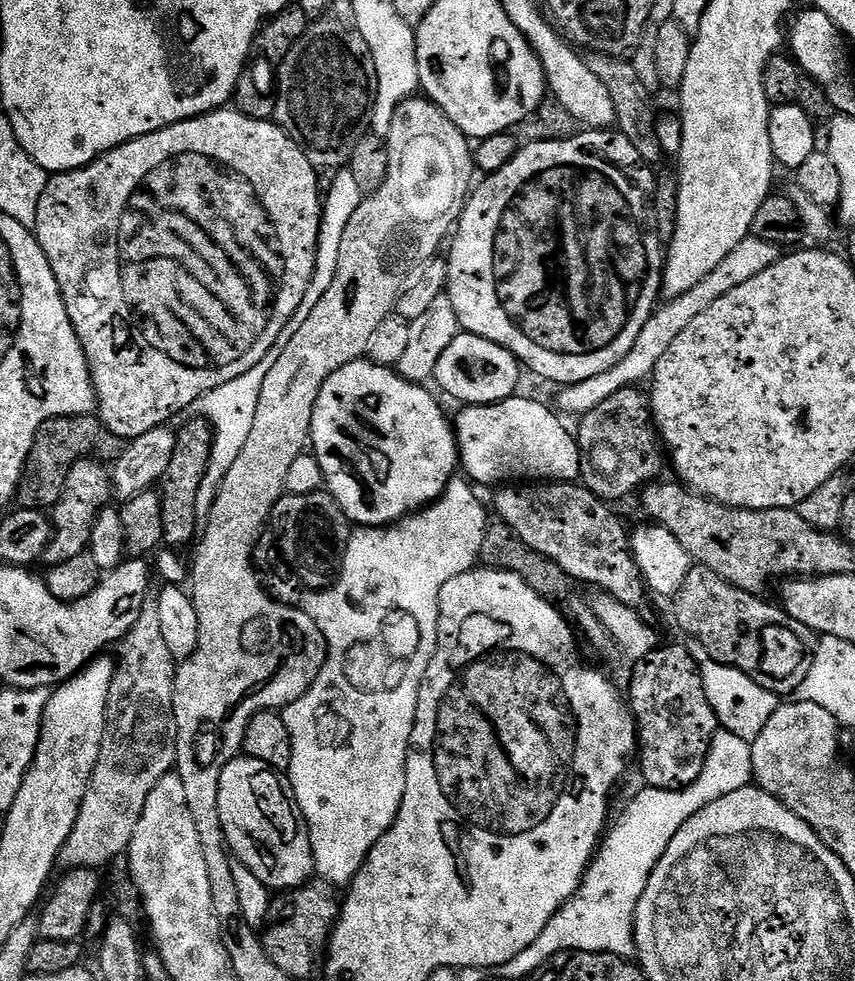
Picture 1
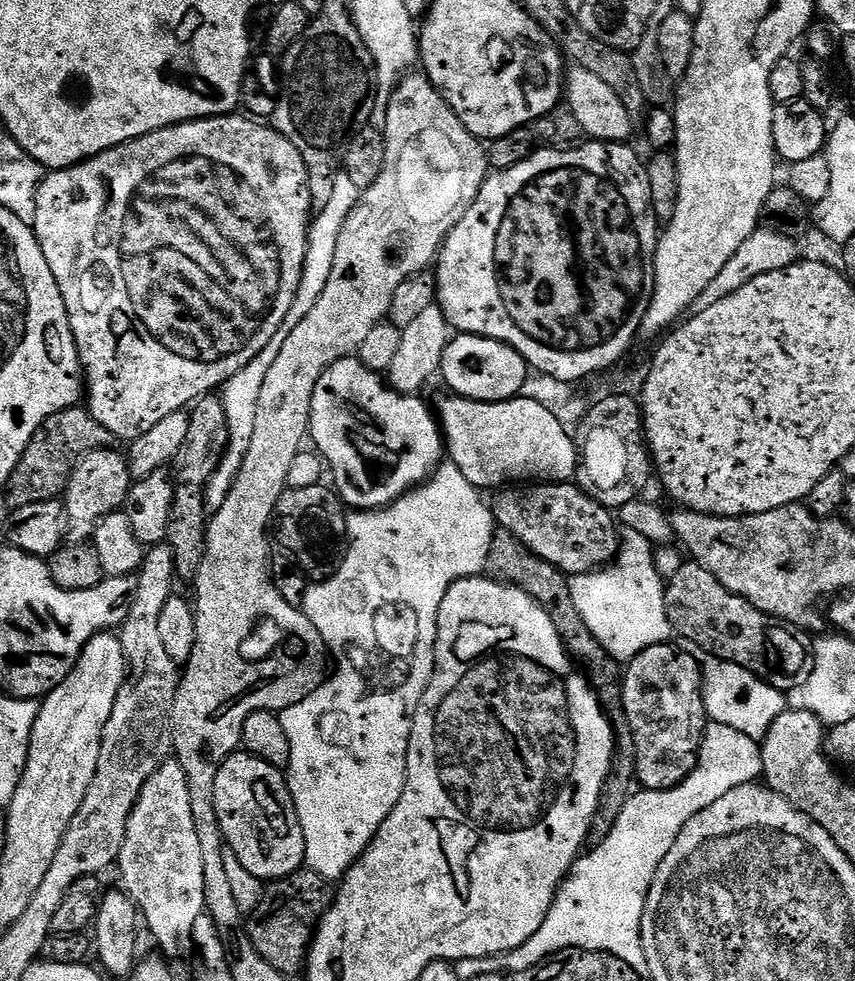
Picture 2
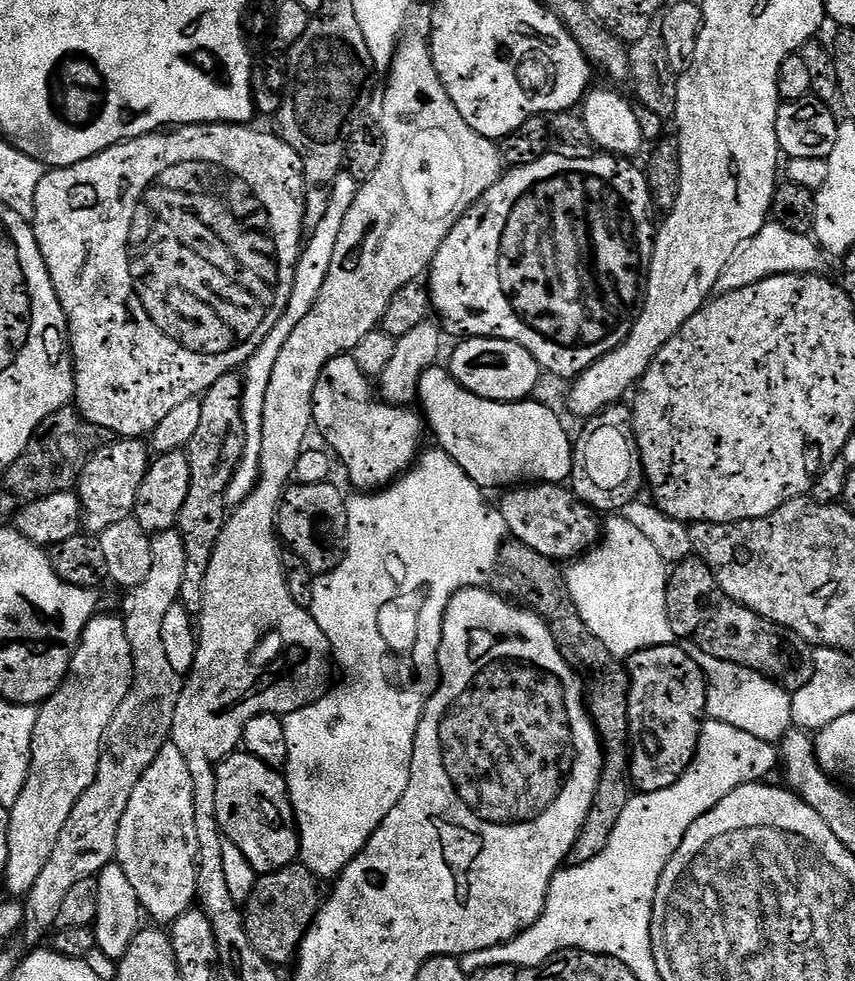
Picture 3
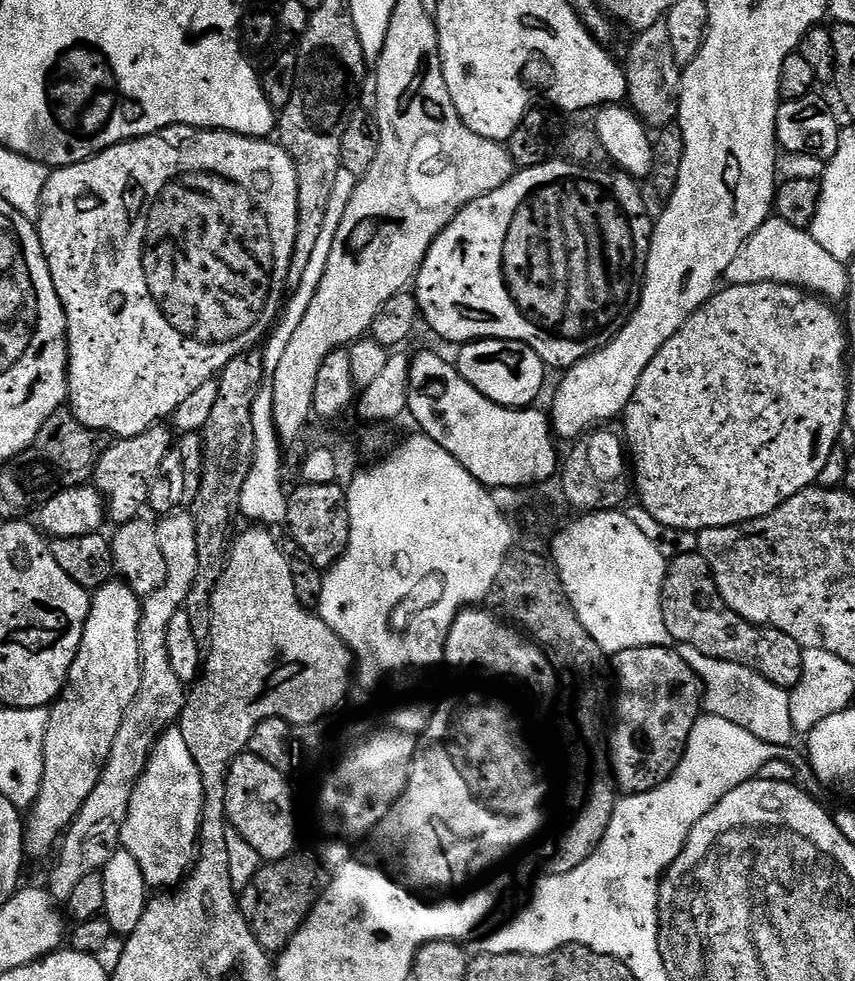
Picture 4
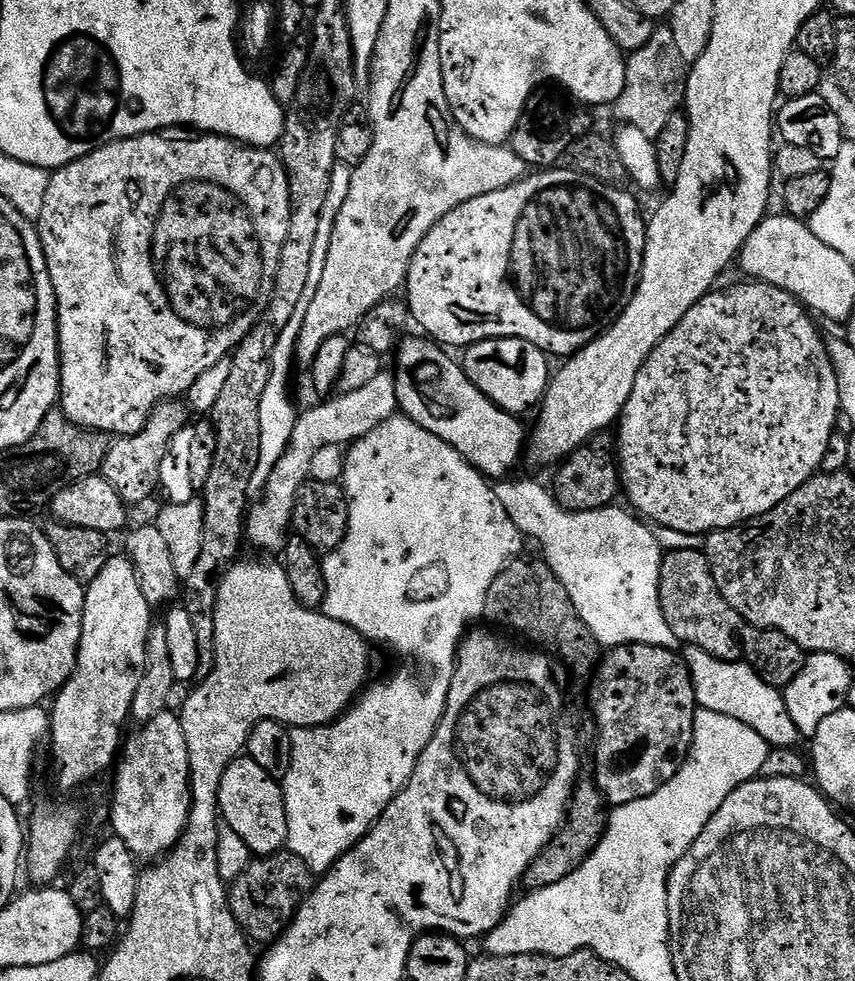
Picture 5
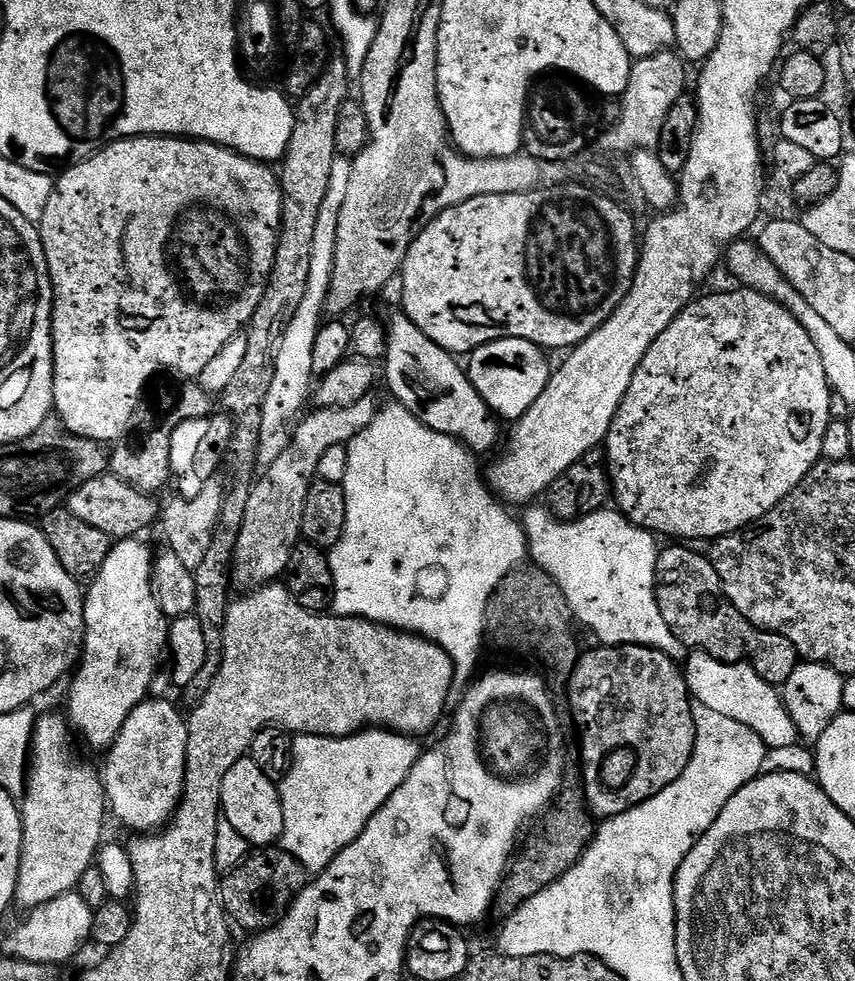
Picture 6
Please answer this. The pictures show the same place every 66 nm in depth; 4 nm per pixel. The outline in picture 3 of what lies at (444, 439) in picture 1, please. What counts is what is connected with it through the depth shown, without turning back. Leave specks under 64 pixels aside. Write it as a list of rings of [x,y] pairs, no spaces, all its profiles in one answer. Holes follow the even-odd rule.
[[[351,354],[336,356],[326,362],[314,386],[312,418],[315,431],[324,435],[335,459],[344,463],[348,480],[356,487],[353,489],[371,494],[399,480],[416,463],[422,448],[422,420],[412,410],[397,410],[381,402],[373,385],[371,388],[364,383],[368,383],[366,377],[358,370]]]

